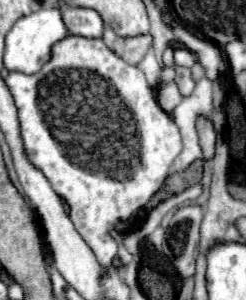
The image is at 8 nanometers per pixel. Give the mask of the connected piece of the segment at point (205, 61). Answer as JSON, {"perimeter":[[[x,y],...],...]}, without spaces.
{"perimeter":[[[175,26],[173,32],[177,34],[177,38],[179,38],[189,50],[193,50],[193,52],[197,54],[199,62],[201,62],[203,68],[205,68],[205,78],[217,80],[221,74],[225,74],[227,64],[225,64],[223,54],[221,54],[221,50],[219,50],[217,46],[213,46],[211,42],[199,40],[197,36],[193,36],[191,32],[187,32],[187,30],[181,28],[181,26]]]}

